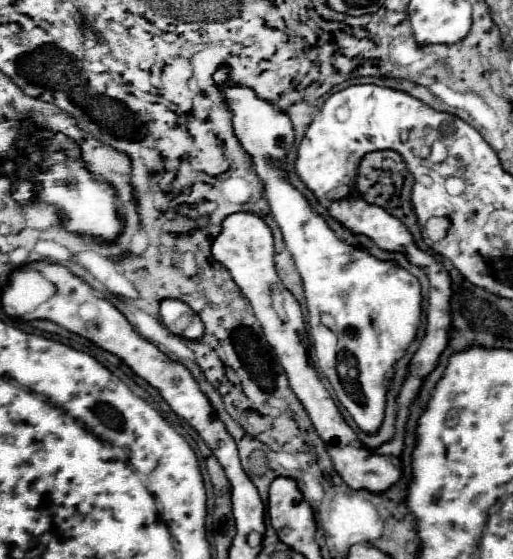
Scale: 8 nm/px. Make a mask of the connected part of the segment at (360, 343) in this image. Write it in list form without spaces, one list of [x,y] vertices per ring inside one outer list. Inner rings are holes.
[[[226,87],[224,99],[234,113],[234,131],[254,159],[272,215],[304,281],[310,317],[308,337],[316,349],[318,365],[358,427],[366,433],[376,433],[384,419],[386,387],[390,385],[394,363],[404,355],[420,325],[420,283],[392,261],[378,261],[366,251],[340,241],[326,221],[310,209],[302,193],[286,181],[286,173],[276,163],[294,143],[294,129],[286,113],[276,111],[268,101],[258,99],[244,87]],[[324,317],[332,319],[330,325],[326,325]]]

